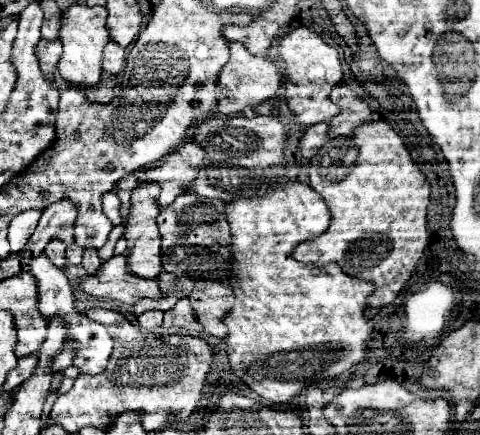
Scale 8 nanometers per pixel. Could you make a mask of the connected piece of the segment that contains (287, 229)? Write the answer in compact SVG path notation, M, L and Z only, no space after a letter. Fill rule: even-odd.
M280 180L274 186L274 192L264 196L238 196L230 200L226 204L226 220L230 224L230 248L234 258L224 282L232 288L236 302L224 316L224 324L228 326L224 342L230 366L240 368L242 382L268 402L282 404L292 400L312 382L340 376L348 368L364 362L364 344L374 332L374 324L364 316L364 308L374 286L340 272L340 266L336 264L314 268L292 258L296 242L320 236L330 224L330 212L320 194L308 184Z

